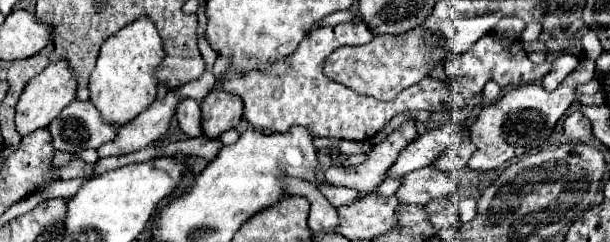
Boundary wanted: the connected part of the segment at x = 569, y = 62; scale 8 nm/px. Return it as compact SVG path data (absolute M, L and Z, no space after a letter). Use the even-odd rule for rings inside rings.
M563 54L563 56L559 56L559 58L553 62L551 72L543 78L543 88L545 88L547 92L553 92L553 90L577 68L577 64L579 64L579 58L573 56L573 54Z

